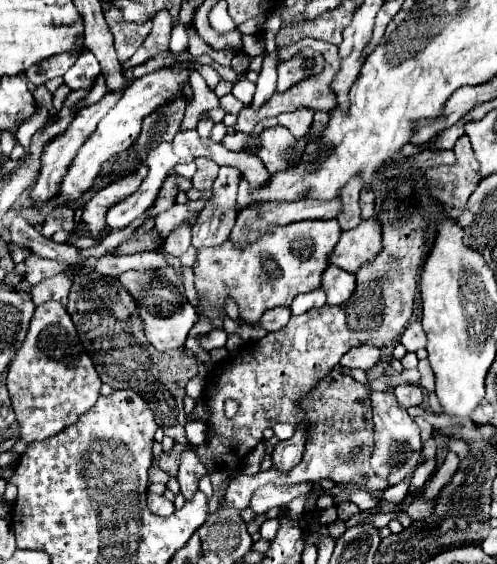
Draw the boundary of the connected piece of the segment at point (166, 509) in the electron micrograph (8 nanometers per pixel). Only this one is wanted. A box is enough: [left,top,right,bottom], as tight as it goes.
[148,492,174,516]

